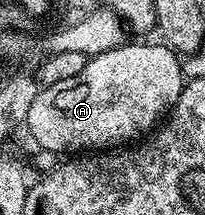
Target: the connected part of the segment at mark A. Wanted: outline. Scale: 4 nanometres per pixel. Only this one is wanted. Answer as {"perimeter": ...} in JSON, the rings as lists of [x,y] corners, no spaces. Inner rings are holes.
{"perimeter":[[[125,41],[109,53],[90,56],[77,77],[44,86],[29,107],[25,124],[34,141],[53,153],[83,153],[105,144],[127,145],[146,136],[181,97],[185,82],[180,56],[166,43],[154,42]]]}

